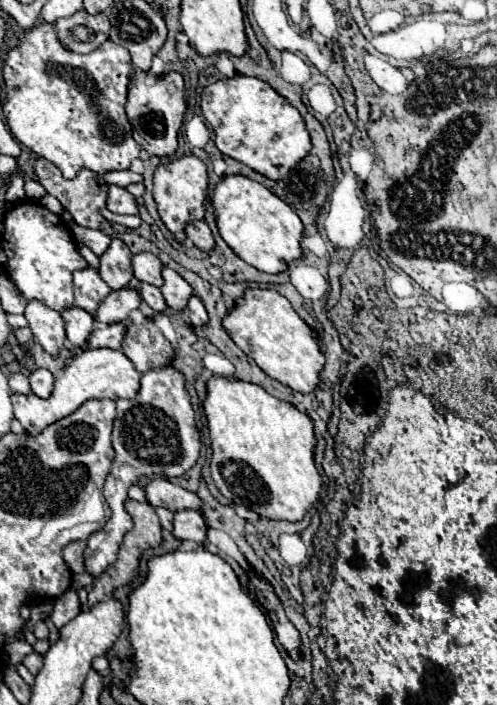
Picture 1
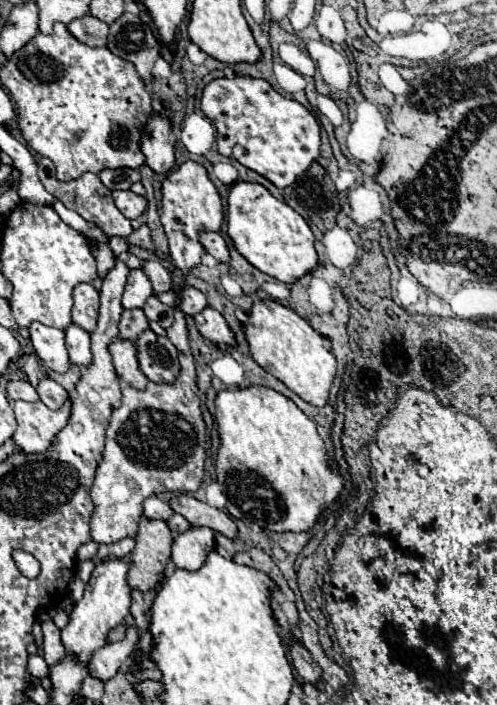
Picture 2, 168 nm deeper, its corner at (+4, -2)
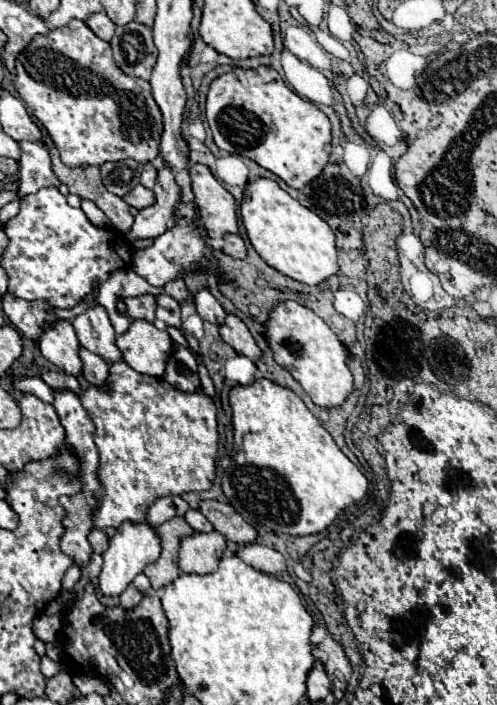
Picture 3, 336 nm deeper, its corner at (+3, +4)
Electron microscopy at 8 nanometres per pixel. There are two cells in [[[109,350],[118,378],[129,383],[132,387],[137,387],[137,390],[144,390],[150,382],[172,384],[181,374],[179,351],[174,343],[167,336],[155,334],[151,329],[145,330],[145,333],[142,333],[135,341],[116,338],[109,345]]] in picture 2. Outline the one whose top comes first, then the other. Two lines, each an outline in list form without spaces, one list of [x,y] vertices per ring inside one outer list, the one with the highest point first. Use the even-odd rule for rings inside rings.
[[[148,329],[135,342],[141,370],[151,383],[172,384],[177,381],[181,374],[179,351],[167,336]]]
[[[119,337],[112,341],[109,350],[118,378],[132,387],[137,387],[137,390],[144,390],[150,381],[141,370],[137,343],[133,339]]]

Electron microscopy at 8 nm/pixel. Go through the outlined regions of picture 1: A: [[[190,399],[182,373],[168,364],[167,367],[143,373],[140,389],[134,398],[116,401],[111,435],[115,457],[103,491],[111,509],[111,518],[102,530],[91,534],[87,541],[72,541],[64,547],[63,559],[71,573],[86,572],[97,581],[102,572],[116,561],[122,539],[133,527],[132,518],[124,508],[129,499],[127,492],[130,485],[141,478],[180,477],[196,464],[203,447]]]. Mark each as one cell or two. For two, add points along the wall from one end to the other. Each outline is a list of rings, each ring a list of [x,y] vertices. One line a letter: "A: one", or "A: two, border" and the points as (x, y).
A: two, border (87, 541), (82, 552), (83, 568), (85, 571)

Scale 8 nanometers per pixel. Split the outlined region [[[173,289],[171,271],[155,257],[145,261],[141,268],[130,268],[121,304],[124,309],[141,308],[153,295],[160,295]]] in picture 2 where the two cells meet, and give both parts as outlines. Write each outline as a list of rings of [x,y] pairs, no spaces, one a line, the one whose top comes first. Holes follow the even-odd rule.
[[[153,257],[149,261],[145,261],[141,268],[146,271],[146,275],[150,278],[155,295],[160,295],[173,289],[171,271],[168,271],[163,265],[162,260]]]
[[[130,268],[127,274],[126,286],[122,294],[121,304],[124,309],[141,308],[146,300],[155,295],[150,278],[143,268]]]

